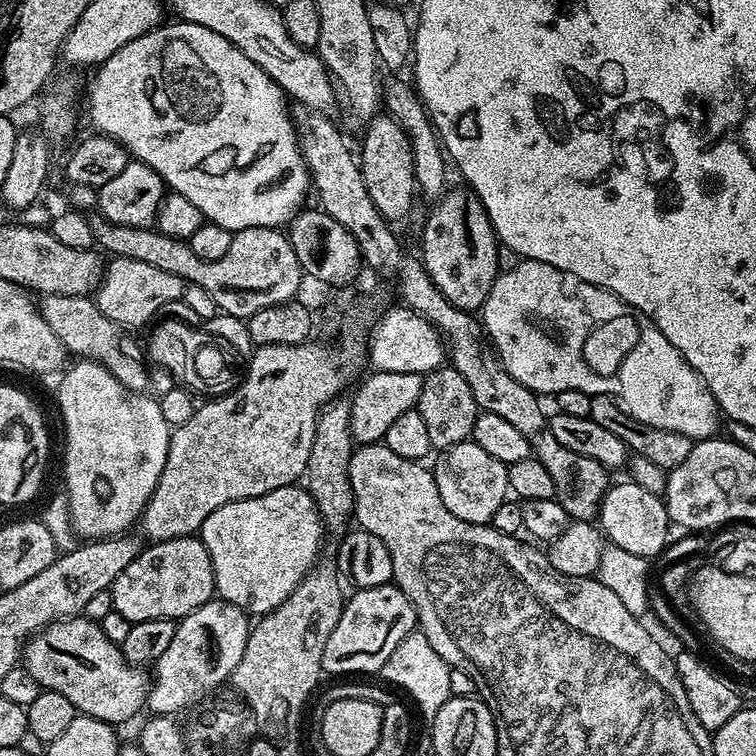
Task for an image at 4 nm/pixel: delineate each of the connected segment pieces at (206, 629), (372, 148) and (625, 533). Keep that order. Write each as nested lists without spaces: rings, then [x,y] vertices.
[[[219,598],[207,600],[198,606],[198,610],[185,616],[177,623],[170,646],[166,646],[162,658],[155,662],[156,676],[154,672],[150,680],[147,711],[152,716],[180,714],[195,700],[203,696],[205,699],[214,689],[221,687],[231,677],[238,662],[242,662],[242,650],[246,650],[249,631],[249,613]]]
[[[378,114],[367,124],[363,131],[364,141],[358,148],[358,163],[360,173],[366,182],[366,190],[370,194],[370,199],[374,201],[374,206],[378,206],[378,214],[387,220],[389,224],[399,225],[399,220],[404,220],[412,212],[412,198],[416,198],[418,189],[416,187],[416,175],[414,174],[414,152],[410,150],[410,140],[406,138],[406,132],[393,116],[387,114]]]
[[[631,482],[613,483],[609,487],[600,503],[598,527],[606,537],[607,543],[622,546],[622,550],[630,550],[630,554],[659,557],[670,543],[670,521],[663,499],[657,493],[642,490],[642,486]]]

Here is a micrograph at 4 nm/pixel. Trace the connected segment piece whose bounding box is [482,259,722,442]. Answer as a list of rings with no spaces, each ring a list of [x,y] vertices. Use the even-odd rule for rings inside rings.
[[[521,259],[514,266],[514,270],[506,270],[497,275],[482,309],[482,328],[495,351],[496,357],[500,360],[500,365],[518,382],[522,382],[522,386],[526,386],[532,392],[555,394],[562,390],[582,390],[591,397],[610,396],[615,398],[620,407],[625,408],[630,415],[638,418],[638,422],[658,426],[658,430],[678,430],[678,434],[686,434],[686,438],[690,438],[694,442],[713,439],[719,433],[716,431],[720,428],[722,413],[716,405],[714,394],[710,394],[706,382],[696,373],[694,366],[690,366],[690,362],[686,362],[684,355],[674,346],[670,346],[670,338],[666,338],[666,334],[662,334],[662,330],[658,330],[658,326],[654,326],[652,321],[647,320],[643,314],[618,299],[613,292],[607,292],[606,289],[594,286],[585,280],[579,280],[574,274],[558,270],[546,262]]]

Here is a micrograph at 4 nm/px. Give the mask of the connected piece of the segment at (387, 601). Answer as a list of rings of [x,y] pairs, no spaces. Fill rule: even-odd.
[[[395,583],[357,588],[345,599],[338,626],[334,626],[330,638],[326,638],[323,671],[379,673],[394,648],[414,631],[417,624],[415,606]]]

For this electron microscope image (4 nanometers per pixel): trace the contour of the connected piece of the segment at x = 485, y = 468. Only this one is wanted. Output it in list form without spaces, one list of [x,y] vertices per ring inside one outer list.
[[[471,439],[443,449],[439,456],[434,475],[438,494],[442,502],[446,502],[446,510],[450,510],[454,518],[462,518],[462,522],[491,525],[498,506],[502,506],[510,496],[508,465],[486,454],[486,450],[482,450],[482,446]]]

